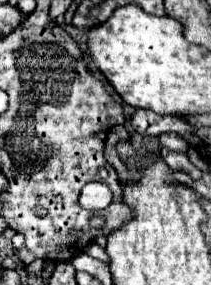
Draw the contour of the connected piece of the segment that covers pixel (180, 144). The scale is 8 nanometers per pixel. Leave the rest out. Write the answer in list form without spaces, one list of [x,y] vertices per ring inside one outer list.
[[[173,132],[161,134],[159,140],[161,140],[161,144],[163,144],[167,150],[171,150],[171,152],[183,152],[183,154],[187,154],[189,148],[191,148],[181,136],[177,136],[177,134],[173,134]]]

